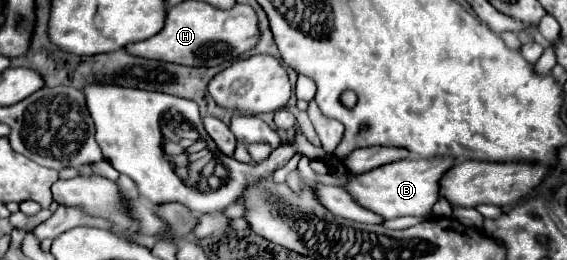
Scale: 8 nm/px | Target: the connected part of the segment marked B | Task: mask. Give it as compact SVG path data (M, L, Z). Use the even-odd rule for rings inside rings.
M407 158L395 164L385 164L365 174L353 176L345 190L353 194L359 204L381 214L383 218L397 216L425 216L431 212L431 206L439 200L441 176L455 164L451 158Z

